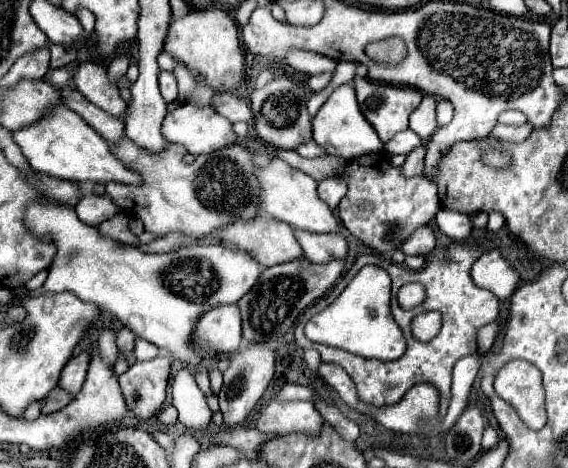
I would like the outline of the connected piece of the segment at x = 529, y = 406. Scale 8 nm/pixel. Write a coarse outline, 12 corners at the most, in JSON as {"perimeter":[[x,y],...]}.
{"perimeter":[[531,363],[506,364],[494,389],[528,427],[546,423],[542,375]]}

